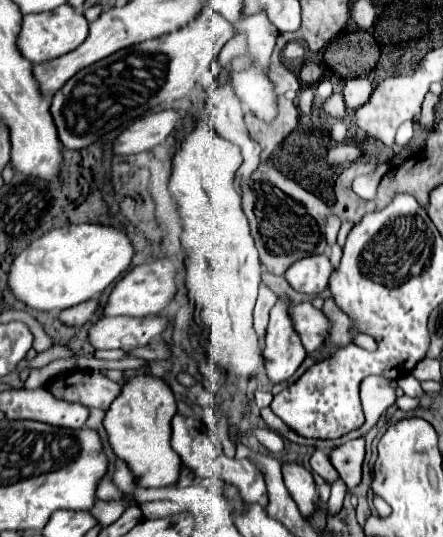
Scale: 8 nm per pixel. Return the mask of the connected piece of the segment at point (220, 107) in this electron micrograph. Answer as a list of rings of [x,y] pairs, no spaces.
[[[230,84],[212,86],[208,88],[206,112],[218,136],[236,144],[242,152],[242,166],[236,172],[236,188],[242,192],[242,184],[252,178],[260,164],[260,146],[250,138],[244,120],[242,120],[242,106],[236,94],[232,92]]]

